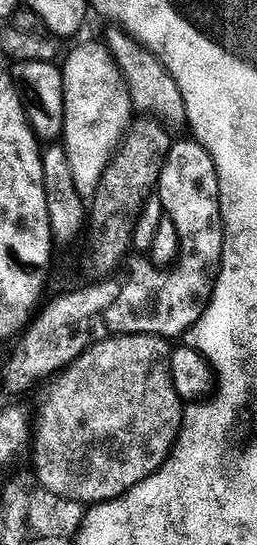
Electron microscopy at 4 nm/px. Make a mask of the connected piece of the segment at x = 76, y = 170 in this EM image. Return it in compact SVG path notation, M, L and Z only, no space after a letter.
M106 43L79 44L67 56L67 61L61 64L63 73L63 130L61 133L61 147L67 151L69 170L73 172L73 182L77 186L79 195L84 198L94 197L99 189L99 183L105 170L111 165L111 157L123 143L133 123L133 109L131 95L127 89L125 78L111 57L111 49Z

